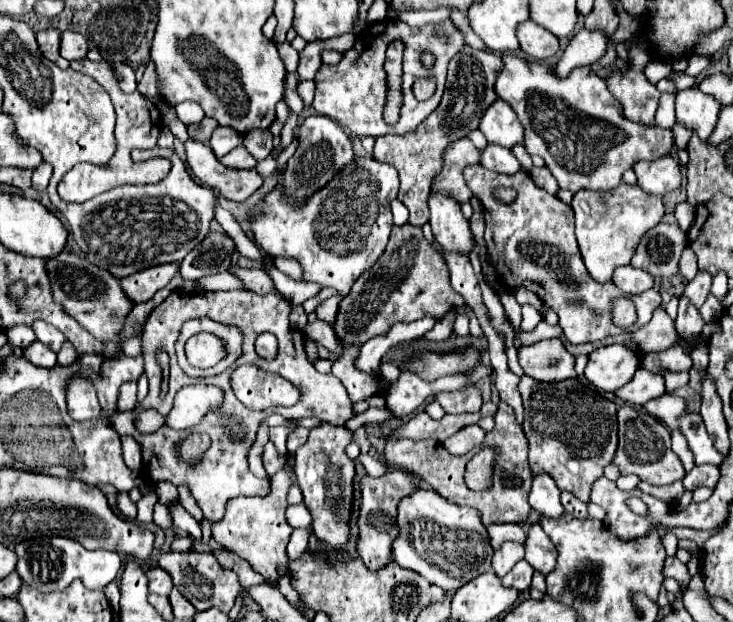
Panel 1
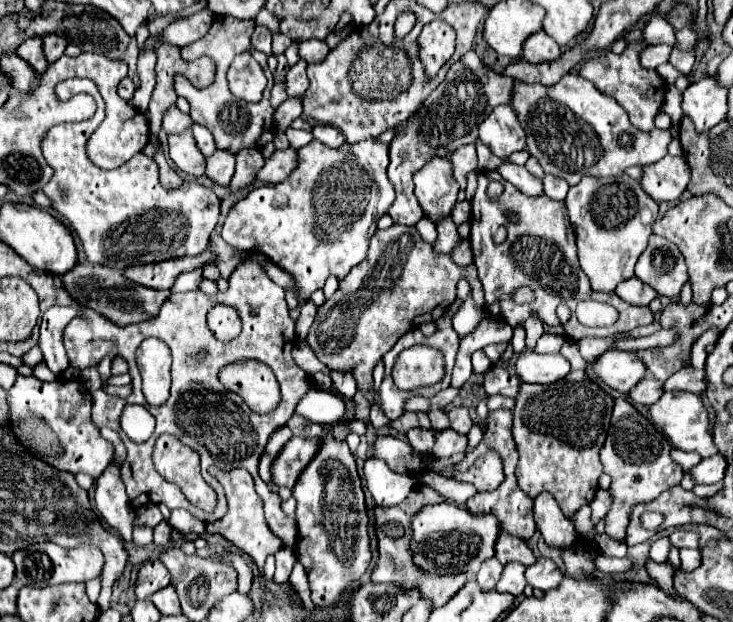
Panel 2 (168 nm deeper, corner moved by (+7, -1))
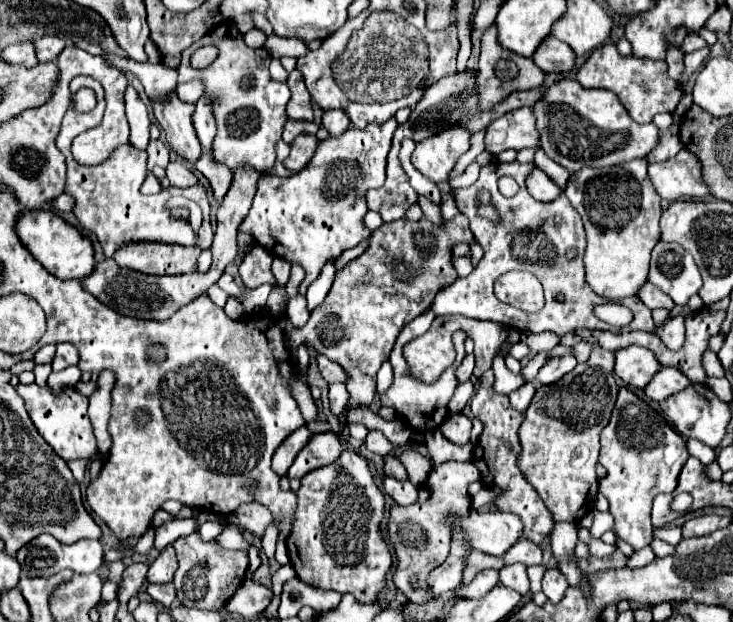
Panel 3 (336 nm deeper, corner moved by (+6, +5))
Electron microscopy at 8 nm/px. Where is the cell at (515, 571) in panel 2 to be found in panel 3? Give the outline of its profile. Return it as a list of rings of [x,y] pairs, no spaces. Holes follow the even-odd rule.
[[[506,565],[500,569],[500,583],[504,587],[510,587],[514,591],[518,591],[520,595],[526,595],[530,591],[530,583],[528,583],[528,575],[526,575],[526,565]]]

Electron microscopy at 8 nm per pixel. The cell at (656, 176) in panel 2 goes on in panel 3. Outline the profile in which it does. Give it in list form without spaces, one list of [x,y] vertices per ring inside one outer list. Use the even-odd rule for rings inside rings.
[[[680,149],[676,157],[650,165],[648,175],[662,199],[678,201],[708,195],[700,169],[700,161],[688,149]]]

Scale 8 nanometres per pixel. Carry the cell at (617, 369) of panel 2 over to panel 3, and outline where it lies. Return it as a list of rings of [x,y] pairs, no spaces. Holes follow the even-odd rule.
[[[630,345],[624,349],[616,351],[616,363],[614,363],[614,373],[630,387],[642,389],[644,385],[650,383],[654,373],[662,365],[654,357],[652,351],[640,345]]]

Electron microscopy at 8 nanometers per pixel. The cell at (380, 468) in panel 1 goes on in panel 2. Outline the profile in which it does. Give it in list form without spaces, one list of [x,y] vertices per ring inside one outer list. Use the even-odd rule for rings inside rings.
[[[373,457],[365,461],[365,479],[367,489],[371,491],[379,507],[391,507],[401,503],[417,485],[417,479],[413,475],[393,473],[385,461]]]

